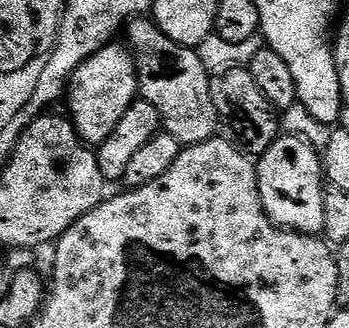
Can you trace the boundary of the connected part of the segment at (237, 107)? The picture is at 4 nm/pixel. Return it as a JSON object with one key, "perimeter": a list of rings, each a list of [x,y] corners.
{"perimeter":[[[242,65],[218,71],[211,80],[213,108],[217,108],[217,116],[222,133],[248,156],[264,154],[281,134],[281,118],[273,104],[265,100],[265,92],[257,88],[250,69]]]}

